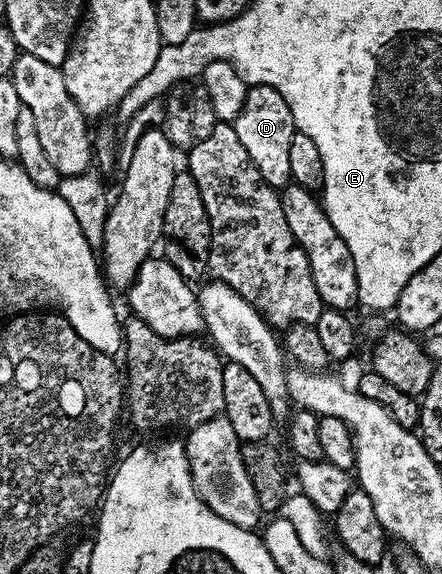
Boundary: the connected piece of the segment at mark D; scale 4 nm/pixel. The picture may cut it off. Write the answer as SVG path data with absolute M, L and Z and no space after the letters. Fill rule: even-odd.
M251 85L246 94L246 102L236 115L234 127L242 146L246 146L246 154L250 154L250 162L258 166L258 174L262 174L271 188L287 188L292 183L290 142L296 133L296 123L294 114L290 114L290 106L286 106L286 98L282 98L274 86Z

